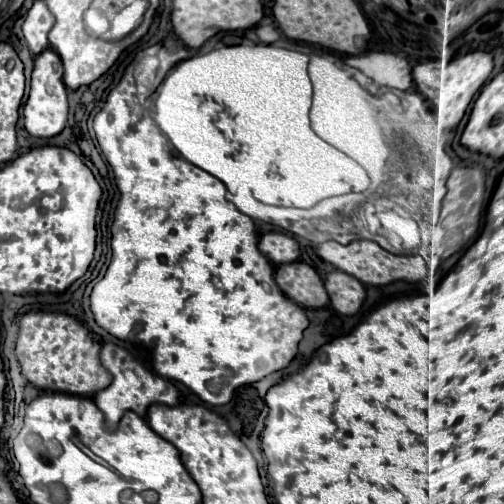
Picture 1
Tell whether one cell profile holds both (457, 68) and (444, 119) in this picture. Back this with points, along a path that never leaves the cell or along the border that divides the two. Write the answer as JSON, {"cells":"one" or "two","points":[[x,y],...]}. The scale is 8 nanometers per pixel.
{"cells":"one","points":[[441,117]]}

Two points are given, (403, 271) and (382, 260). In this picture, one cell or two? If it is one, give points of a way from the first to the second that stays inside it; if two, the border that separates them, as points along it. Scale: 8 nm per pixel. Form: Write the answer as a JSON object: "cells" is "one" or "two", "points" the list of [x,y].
{"cells":"one","points":[[393,263]]}

